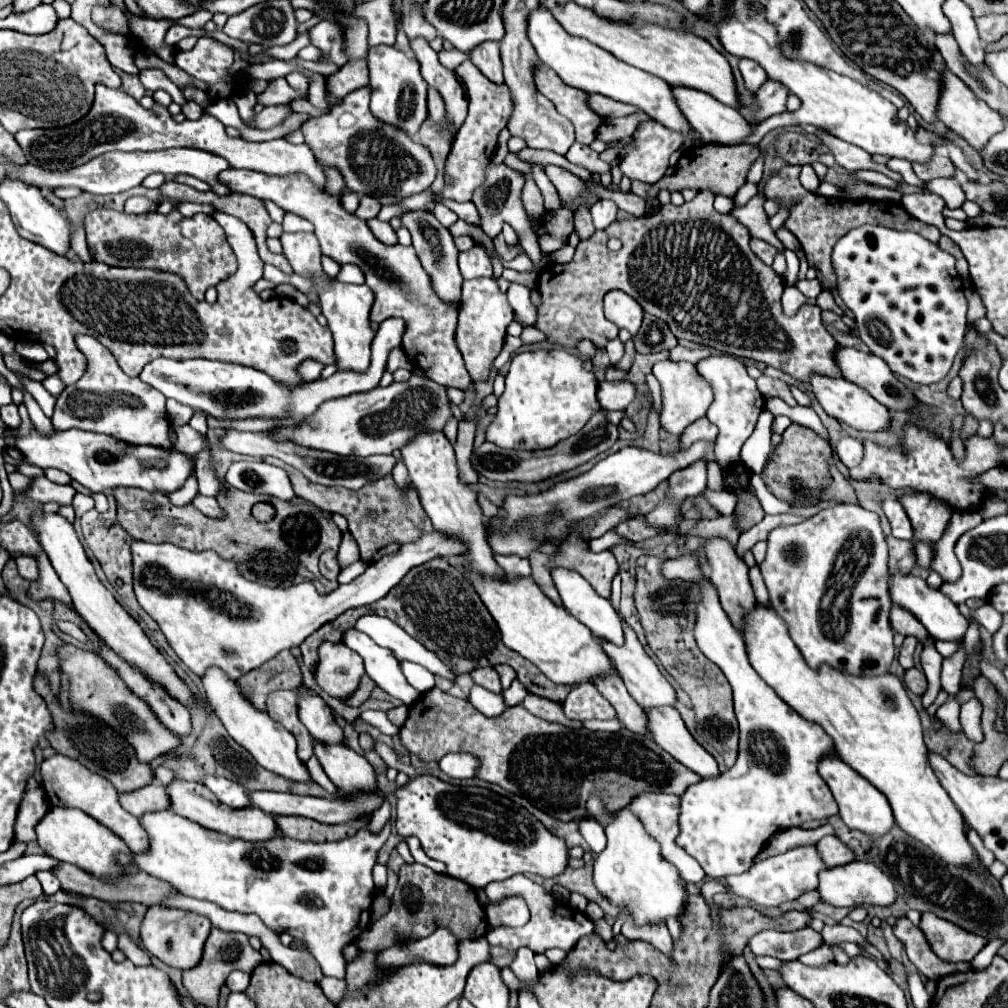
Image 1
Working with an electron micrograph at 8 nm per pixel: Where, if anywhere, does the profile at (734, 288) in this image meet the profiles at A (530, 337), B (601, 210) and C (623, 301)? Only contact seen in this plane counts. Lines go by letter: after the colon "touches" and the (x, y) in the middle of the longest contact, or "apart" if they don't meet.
A: touches (540, 331)
B: touches (607, 226)
C: touches (602, 306)

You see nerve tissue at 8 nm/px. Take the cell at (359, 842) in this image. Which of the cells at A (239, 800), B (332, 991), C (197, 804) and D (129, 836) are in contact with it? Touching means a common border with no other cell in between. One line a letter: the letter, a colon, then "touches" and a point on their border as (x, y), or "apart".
A: apart
B: touches (335, 977)
C: touches (221, 831)
D: touches (147, 837)

